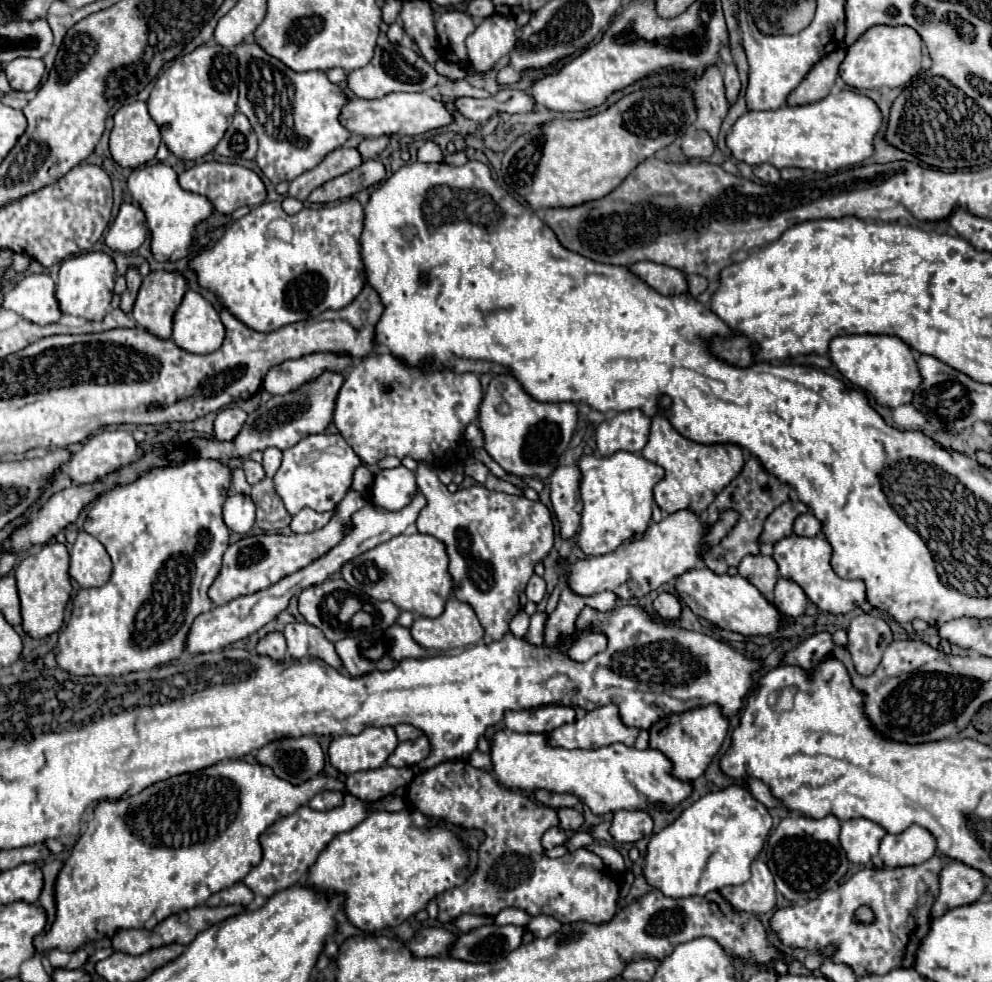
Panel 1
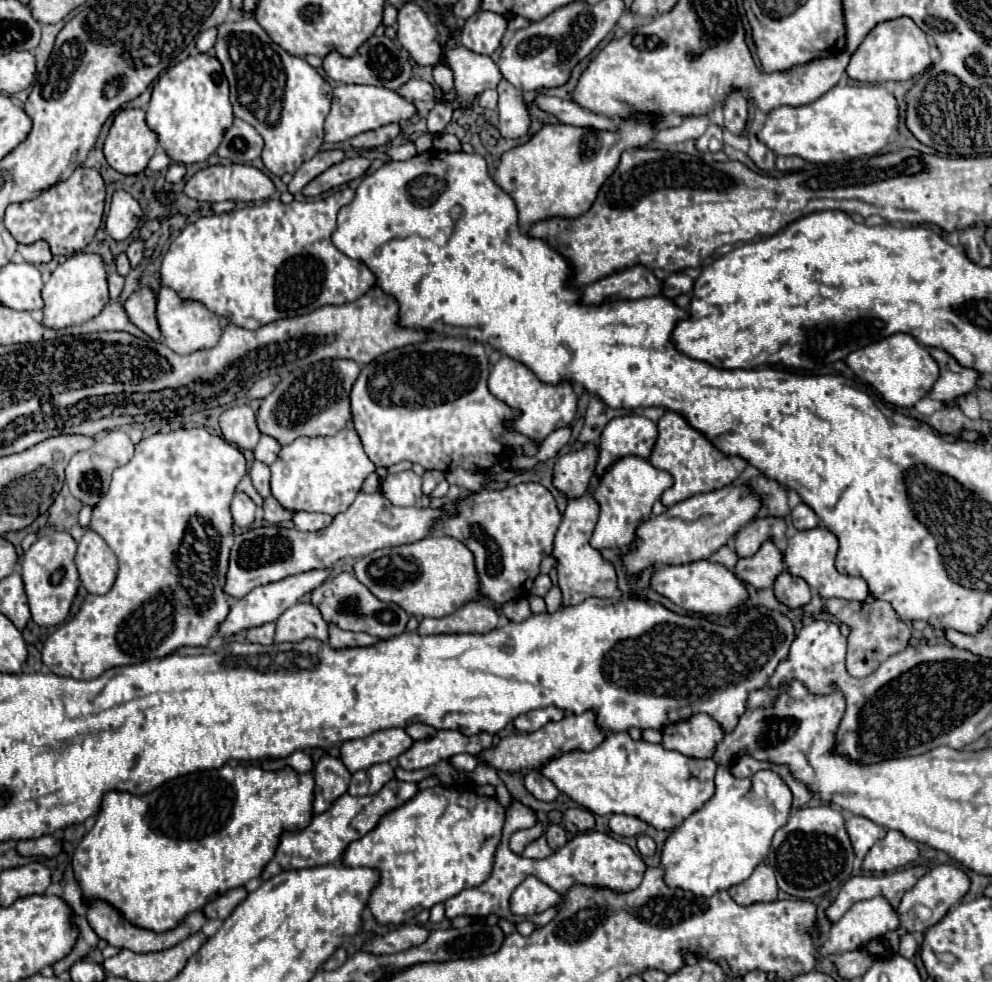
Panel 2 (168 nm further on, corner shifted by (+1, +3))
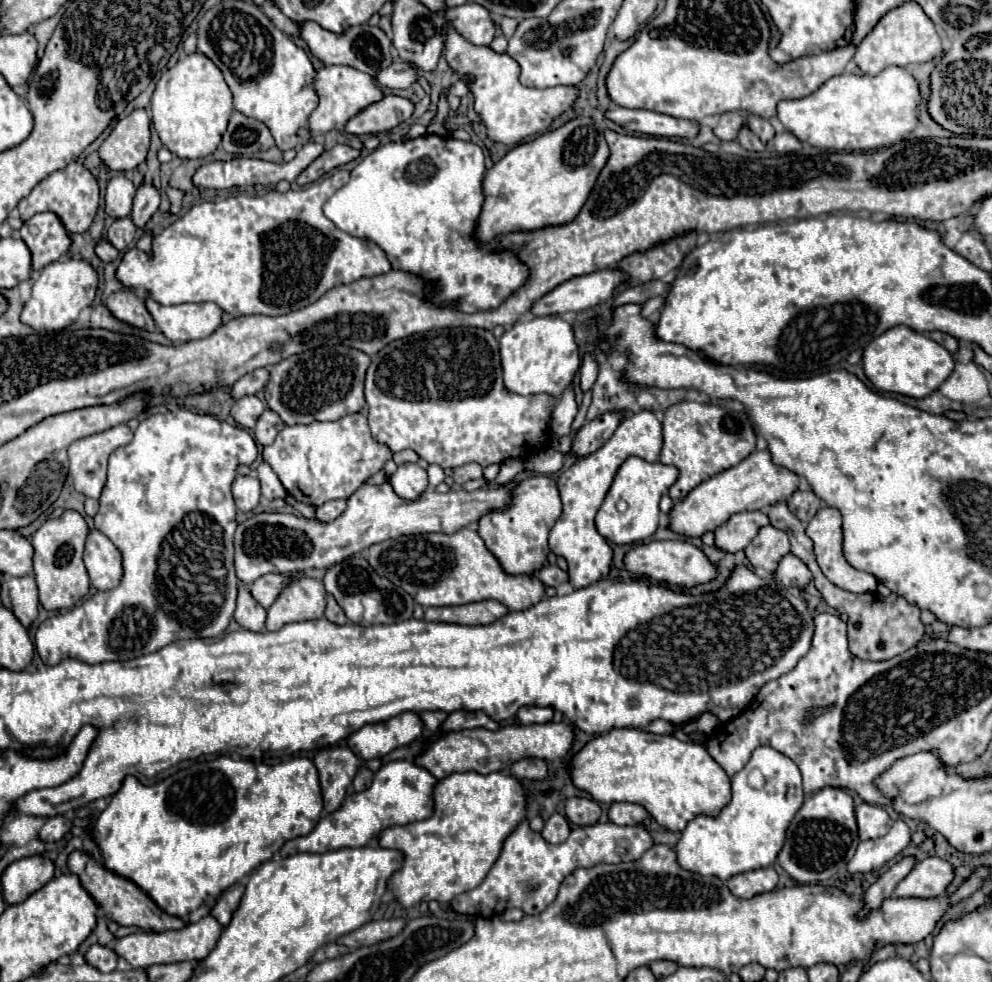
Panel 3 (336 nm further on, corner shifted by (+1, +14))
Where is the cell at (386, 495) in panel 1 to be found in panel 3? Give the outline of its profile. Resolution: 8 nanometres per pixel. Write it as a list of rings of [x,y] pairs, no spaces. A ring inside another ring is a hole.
[[[403,464],[397,468],[397,472],[389,478],[393,490],[403,500],[415,500],[421,496],[421,492],[427,490],[427,472],[417,464]]]

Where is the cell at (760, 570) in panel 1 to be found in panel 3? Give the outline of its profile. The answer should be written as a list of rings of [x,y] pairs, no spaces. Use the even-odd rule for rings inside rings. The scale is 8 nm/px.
[[[771,524],[761,528],[761,532],[757,532],[757,536],[745,548],[749,562],[767,574],[773,574],[777,570],[779,560],[787,552],[789,552],[789,536],[779,528],[773,528]]]

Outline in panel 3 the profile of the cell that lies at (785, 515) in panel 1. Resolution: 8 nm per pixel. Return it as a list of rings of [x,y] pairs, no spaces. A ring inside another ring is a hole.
[[[755,510],[755,512],[739,512],[733,514],[725,524],[715,528],[715,546],[723,548],[725,552],[743,550],[759,532],[759,528],[767,526],[769,518]]]

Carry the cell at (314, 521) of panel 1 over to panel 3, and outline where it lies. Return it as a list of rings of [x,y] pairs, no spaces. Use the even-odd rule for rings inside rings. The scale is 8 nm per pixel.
[[[331,500],[317,508],[317,518],[321,522],[331,522],[337,516],[341,516],[341,512],[345,512],[345,508],[347,508],[347,500]]]

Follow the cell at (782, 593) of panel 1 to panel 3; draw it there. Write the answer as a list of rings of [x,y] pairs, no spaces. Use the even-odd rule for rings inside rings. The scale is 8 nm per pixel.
[[[791,552],[781,558],[775,576],[785,584],[785,588],[791,588],[791,586],[805,588],[811,582],[811,572],[809,572],[807,564]]]

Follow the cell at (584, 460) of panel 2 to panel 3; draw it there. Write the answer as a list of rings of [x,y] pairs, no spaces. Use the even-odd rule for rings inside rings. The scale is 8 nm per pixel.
[[[605,412],[605,416],[597,416],[597,420],[585,422],[581,430],[573,438],[573,452],[577,456],[587,456],[601,448],[609,436],[617,430],[617,424],[621,422],[623,416],[613,416],[613,412]]]

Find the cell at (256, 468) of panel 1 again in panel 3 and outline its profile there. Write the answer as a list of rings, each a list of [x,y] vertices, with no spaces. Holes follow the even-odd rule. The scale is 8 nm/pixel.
[[[261,464],[257,468],[257,478],[261,482],[261,494],[269,500],[275,500],[275,498],[285,498],[287,496],[287,490],[283,488],[281,480],[277,478],[277,474],[271,470],[269,464]]]

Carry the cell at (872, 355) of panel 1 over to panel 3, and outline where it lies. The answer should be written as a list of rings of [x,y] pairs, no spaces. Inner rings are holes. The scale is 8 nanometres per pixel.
[[[895,326],[885,334],[881,334],[879,338],[875,338],[865,348],[863,368],[873,386],[881,392],[897,392],[913,398],[925,398],[947,380],[949,372],[953,372],[955,368],[955,360],[953,354],[947,352],[935,340],[907,326]]]

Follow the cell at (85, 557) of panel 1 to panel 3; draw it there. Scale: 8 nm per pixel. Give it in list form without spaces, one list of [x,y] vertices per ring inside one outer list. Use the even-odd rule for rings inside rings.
[[[91,530],[85,544],[85,566],[97,590],[113,590],[121,582],[123,566],[117,546],[99,530]]]

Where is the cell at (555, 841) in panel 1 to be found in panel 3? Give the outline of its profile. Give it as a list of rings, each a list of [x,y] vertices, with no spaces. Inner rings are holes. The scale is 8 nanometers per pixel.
[[[553,814],[547,822],[545,822],[545,828],[541,830],[541,836],[549,842],[549,844],[561,844],[567,840],[571,832],[571,826],[567,822],[565,816],[561,814]]]

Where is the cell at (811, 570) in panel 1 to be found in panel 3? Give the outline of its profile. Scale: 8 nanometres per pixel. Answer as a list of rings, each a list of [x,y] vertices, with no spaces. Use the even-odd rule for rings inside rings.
[[[823,506],[815,518],[809,522],[807,526],[807,536],[815,542],[815,554],[817,554],[817,562],[823,570],[823,574],[833,582],[837,584],[839,588],[843,590],[849,590],[849,592],[875,592],[877,590],[877,578],[867,574],[867,572],[861,572],[861,570],[855,570],[847,560],[845,560],[845,554],[843,554],[843,534],[841,534],[841,514],[837,508],[829,508],[829,506]]]

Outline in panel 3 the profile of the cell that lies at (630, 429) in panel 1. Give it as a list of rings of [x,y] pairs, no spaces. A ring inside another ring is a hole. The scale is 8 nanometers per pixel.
[[[643,410],[639,414],[629,414],[615,434],[591,456],[579,458],[571,468],[561,472],[557,478],[557,488],[563,502],[563,514],[555,522],[551,534],[549,534],[549,548],[557,556],[565,556],[569,564],[569,584],[573,588],[585,588],[609,574],[611,568],[611,546],[607,540],[597,532],[595,528],[595,514],[605,500],[605,494],[613,482],[615,472],[629,456],[639,456],[647,462],[657,462],[663,446],[663,434],[661,434],[661,422],[657,416],[649,410]]]

